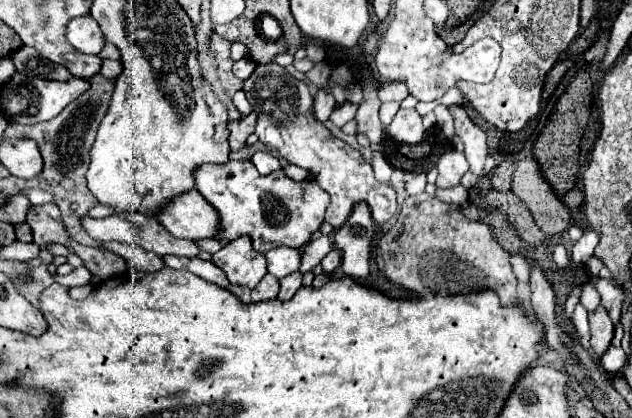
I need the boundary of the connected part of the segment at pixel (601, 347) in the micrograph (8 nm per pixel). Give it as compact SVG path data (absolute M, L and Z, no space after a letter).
M599 306L595 312L589 314L589 324L591 324L591 348L595 350L597 356L601 356L613 338L613 322L603 306Z

